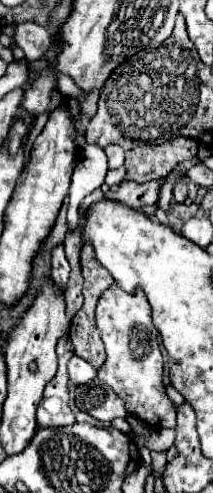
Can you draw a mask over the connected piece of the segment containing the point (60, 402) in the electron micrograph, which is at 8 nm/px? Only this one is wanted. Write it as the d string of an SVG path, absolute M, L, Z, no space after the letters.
M68 336L58 340L58 372L44 390L44 398L38 406L38 426L70 426L74 424L74 414L70 410L68 396L68 370L66 364L72 358L72 342Z

